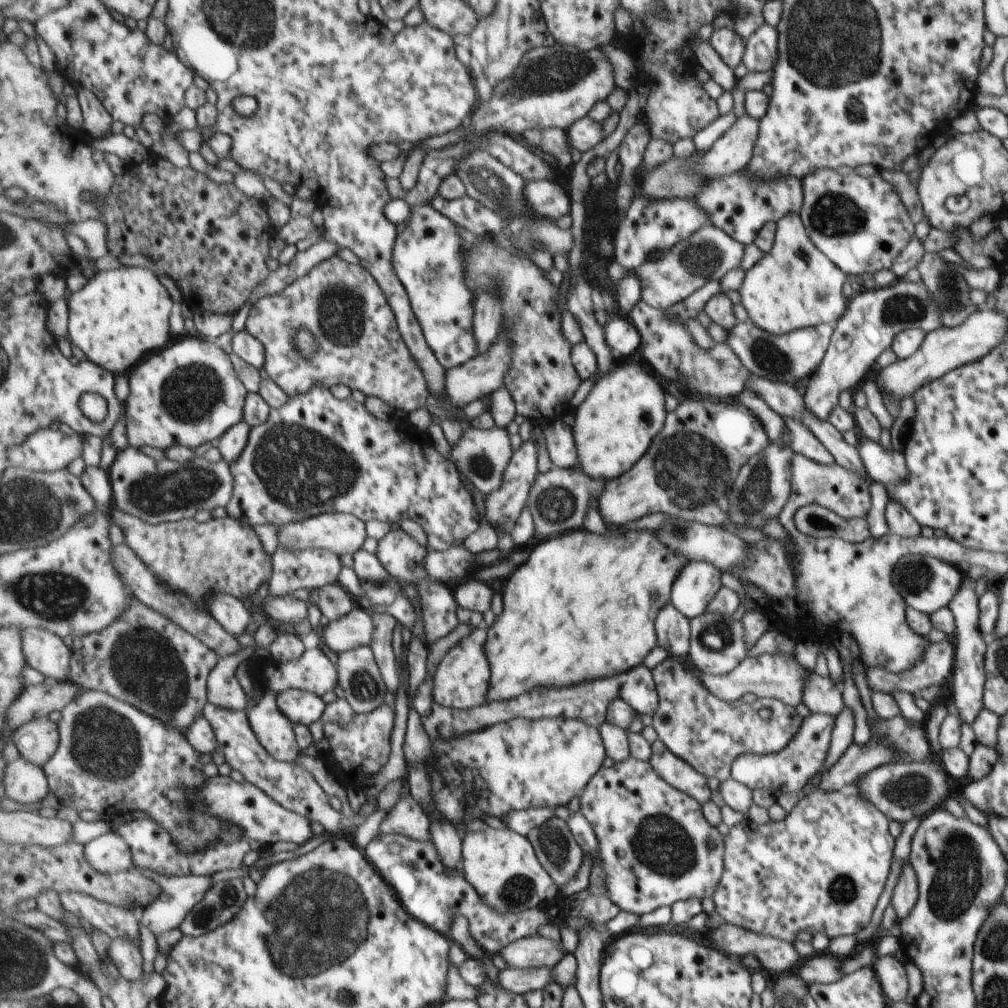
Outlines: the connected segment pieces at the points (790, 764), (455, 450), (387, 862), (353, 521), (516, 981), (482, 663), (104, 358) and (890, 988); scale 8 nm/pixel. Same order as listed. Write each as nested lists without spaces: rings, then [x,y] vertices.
[[[809,713],[800,724],[799,733],[783,750],[771,754],[751,754],[736,756],[731,764],[730,778],[750,790],[765,789],[771,793],[796,792],[800,794],[804,786],[824,768],[828,748],[831,745],[832,728],[836,717],[833,715]]]
[[[496,426],[490,429],[469,427],[464,430],[459,442],[450,450],[451,460],[483,496],[499,491],[503,487],[504,472],[510,466],[513,455],[511,435],[506,429]]]
[[[399,833],[379,834],[364,851],[381,876],[395,889],[403,906],[417,920],[449,936],[452,920],[457,915],[465,915],[469,919],[473,936],[491,956],[501,954],[506,946],[516,940],[537,935],[541,924],[552,923],[553,912],[549,905],[527,909],[521,914],[497,912],[469,884],[462,870],[449,871],[446,868],[440,852],[431,841],[413,840]]]
[[[332,512],[316,517],[311,517],[287,525],[279,525],[277,548],[291,547],[292,549],[329,549],[341,557],[354,555],[361,550],[361,546],[367,540],[367,524],[358,516],[351,513]]]
[[[549,967],[507,968],[500,971],[498,980],[500,986],[505,990],[516,995],[523,995],[535,992],[538,988],[543,991],[553,981],[553,976],[551,976],[551,968]]]
[[[480,625],[473,634],[446,651],[433,678],[435,702],[454,709],[470,709],[487,704],[492,680],[492,668],[484,649],[487,639],[488,629]]]
[[[141,267],[98,271],[81,290],[69,294],[68,329],[73,344],[115,375],[129,374],[149,354],[164,349],[173,335],[171,313],[176,302],[160,277]]]
[[[883,955],[875,958],[872,969],[887,1002],[906,1000],[908,976],[903,963],[897,961],[893,955]]]

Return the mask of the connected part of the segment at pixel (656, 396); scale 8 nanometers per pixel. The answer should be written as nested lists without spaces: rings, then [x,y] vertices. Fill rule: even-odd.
[[[620,361],[610,373],[603,374],[595,383],[587,400],[577,408],[573,426],[574,439],[577,445],[579,468],[594,479],[612,481],[629,472],[647,454],[652,440],[664,426],[663,392],[653,382],[653,378],[644,368],[628,361]]]

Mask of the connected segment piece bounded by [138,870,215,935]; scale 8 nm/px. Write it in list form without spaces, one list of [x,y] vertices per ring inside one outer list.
[[[149,870],[143,871],[145,876],[149,876],[154,881],[157,881],[162,888],[160,897],[147,908],[143,908],[140,912],[138,921],[145,926],[153,935],[173,930],[180,929],[184,920],[188,917],[189,912],[193,910],[196,904],[199,904],[210,888],[215,884],[211,876],[187,875],[180,877],[168,877],[167,875],[159,874]]]

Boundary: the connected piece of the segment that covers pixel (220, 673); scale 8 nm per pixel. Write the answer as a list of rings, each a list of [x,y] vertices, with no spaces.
[[[245,647],[233,656],[220,659],[208,676],[208,702],[226,709],[247,711],[249,694],[240,683],[238,668],[254,657],[254,649]]]

